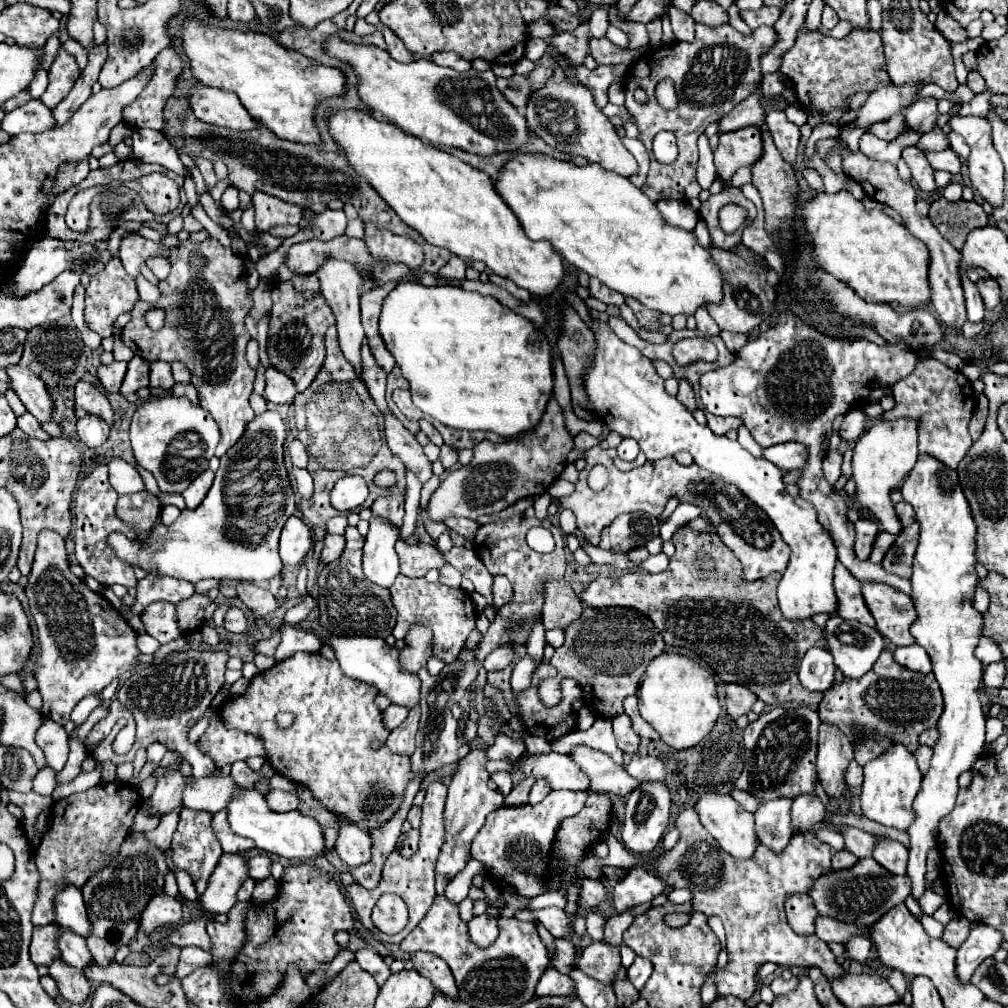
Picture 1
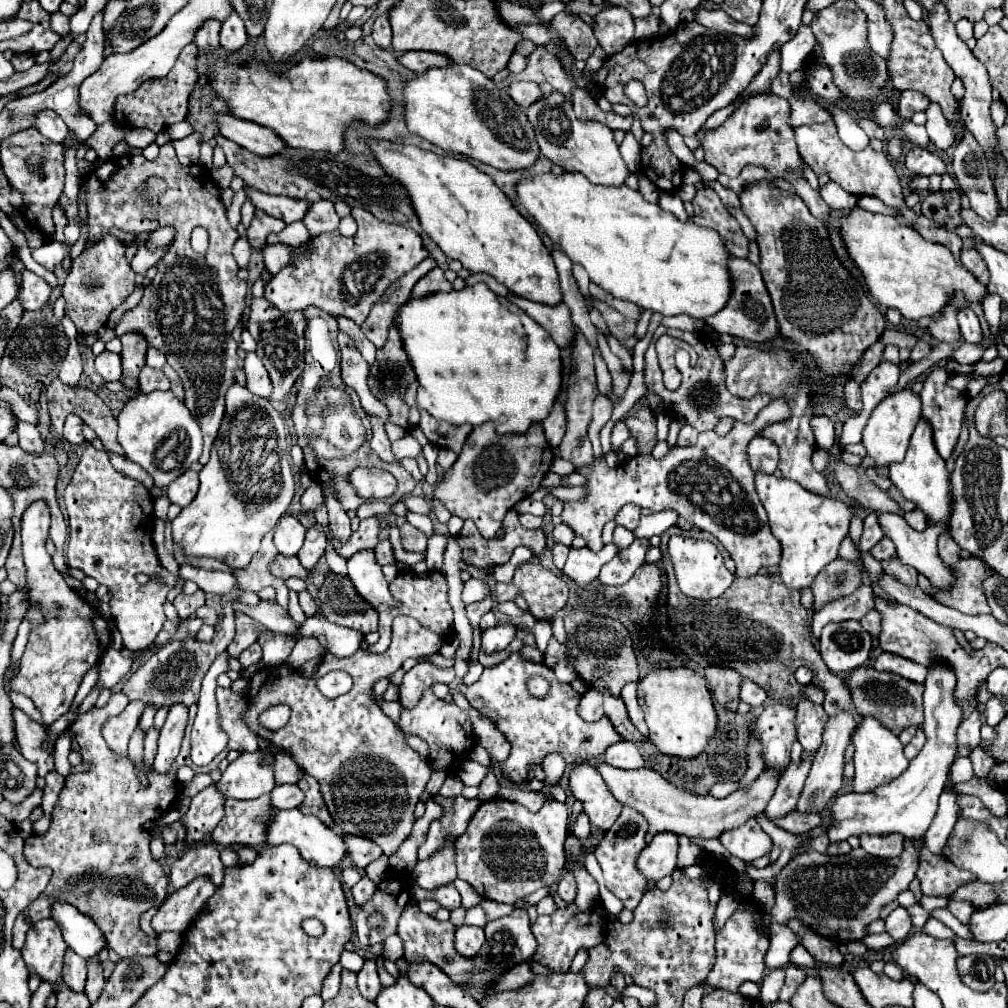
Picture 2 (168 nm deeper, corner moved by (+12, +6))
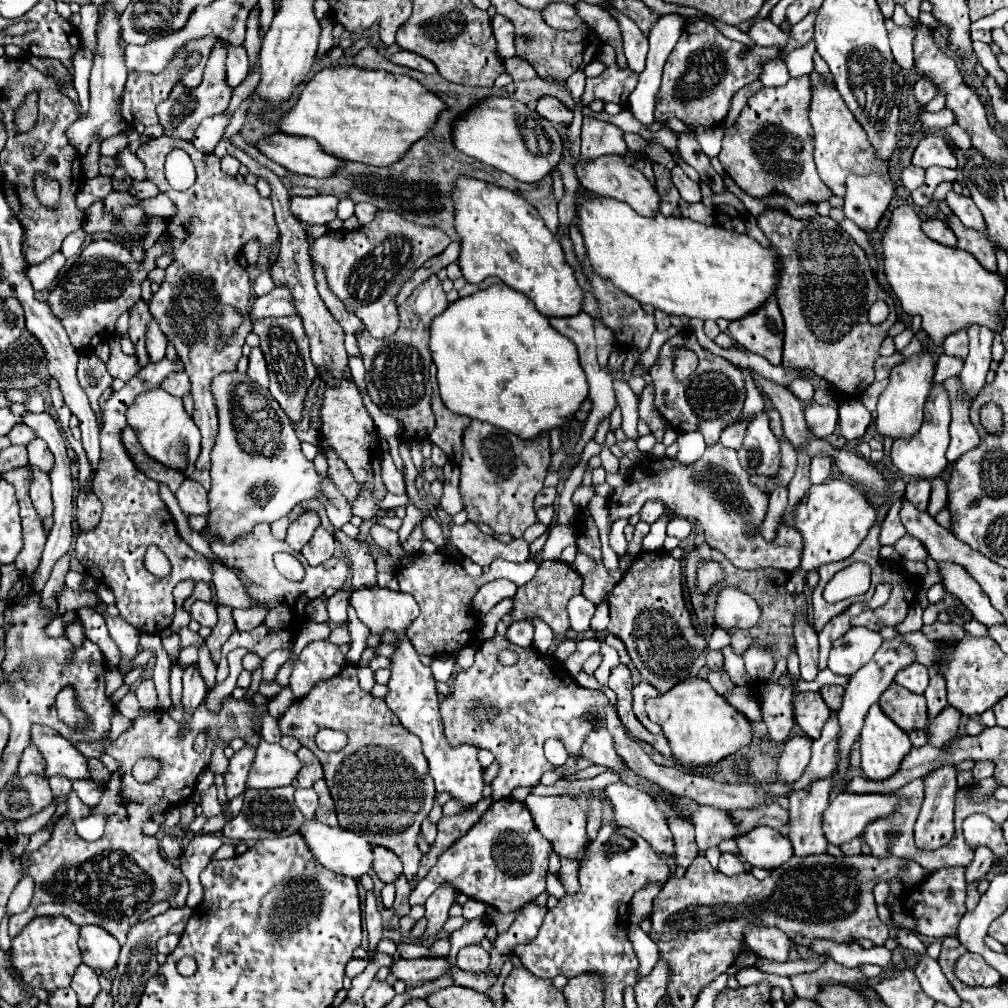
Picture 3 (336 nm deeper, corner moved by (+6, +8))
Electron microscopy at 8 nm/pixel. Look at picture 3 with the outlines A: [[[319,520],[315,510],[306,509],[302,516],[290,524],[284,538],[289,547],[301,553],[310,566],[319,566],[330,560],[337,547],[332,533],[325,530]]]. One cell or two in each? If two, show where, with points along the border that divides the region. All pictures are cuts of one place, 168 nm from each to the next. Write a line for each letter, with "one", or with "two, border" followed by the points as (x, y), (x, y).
A: two, border (320, 525), (304, 544), (300, 552)

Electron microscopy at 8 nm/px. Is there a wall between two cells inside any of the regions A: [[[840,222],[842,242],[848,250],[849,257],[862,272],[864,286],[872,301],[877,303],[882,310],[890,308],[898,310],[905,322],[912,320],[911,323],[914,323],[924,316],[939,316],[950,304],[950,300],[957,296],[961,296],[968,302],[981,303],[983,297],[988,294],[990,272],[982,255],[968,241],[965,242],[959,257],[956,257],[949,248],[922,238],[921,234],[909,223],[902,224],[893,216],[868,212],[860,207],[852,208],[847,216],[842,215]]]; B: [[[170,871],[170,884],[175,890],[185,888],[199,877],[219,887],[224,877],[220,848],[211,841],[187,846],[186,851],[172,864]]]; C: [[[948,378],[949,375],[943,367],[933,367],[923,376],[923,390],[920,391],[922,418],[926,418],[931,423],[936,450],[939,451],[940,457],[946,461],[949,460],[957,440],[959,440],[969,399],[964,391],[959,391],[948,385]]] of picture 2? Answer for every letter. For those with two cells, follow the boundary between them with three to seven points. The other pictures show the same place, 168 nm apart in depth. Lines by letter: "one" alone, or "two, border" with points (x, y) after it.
A: two, border (958, 257), (961, 263), (986, 286)
B: one
C: one

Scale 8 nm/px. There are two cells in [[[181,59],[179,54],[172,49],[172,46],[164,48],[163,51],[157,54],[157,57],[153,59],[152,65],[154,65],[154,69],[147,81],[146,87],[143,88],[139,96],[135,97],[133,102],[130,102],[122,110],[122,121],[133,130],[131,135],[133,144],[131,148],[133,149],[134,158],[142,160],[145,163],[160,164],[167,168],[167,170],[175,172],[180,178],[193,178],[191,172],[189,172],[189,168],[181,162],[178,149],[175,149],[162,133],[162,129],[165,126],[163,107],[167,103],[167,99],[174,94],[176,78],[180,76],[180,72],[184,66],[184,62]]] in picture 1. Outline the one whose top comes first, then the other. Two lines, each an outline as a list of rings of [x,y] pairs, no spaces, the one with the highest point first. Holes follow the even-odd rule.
[[[172,46],[164,48],[153,59],[154,69],[146,87],[122,110],[122,121],[129,128],[150,128],[157,131],[164,129],[163,107],[174,94],[176,78],[180,76],[184,66],[181,59]]]
[[[137,128],[131,135],[134,158],[145,163],[160,164],[179,175],[180,178],[193,178],[189,168],[181,162],[178,149],[169,143],[162,131],[150,128]]]

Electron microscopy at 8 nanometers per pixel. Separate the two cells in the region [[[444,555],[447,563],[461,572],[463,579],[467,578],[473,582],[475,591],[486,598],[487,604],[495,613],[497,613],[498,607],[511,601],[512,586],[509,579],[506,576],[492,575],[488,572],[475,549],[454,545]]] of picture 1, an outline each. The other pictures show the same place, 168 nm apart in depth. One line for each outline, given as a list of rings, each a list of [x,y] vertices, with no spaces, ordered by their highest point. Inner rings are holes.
[[[454,545],[444,555],[447,563],[461,572],[463,579],[467,578],[467,580],[473,582],[475,591],[482,594],[486,598],[487,604],[497,613],[498,607],[494,605],[491,595],[492,574],[485,568],[483,561],[477,556],[475,549]]]
[[[492,575],[491,595],[494,605],[497,607],[503,606],[511,601],[512,586],[509,579],[502,575]]]

